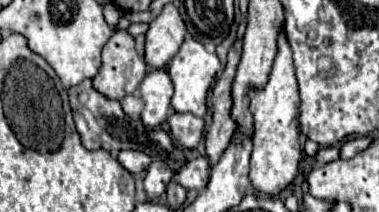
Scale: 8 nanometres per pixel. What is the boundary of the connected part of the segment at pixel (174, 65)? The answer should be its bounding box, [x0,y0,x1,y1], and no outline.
[167,35,221,117]

